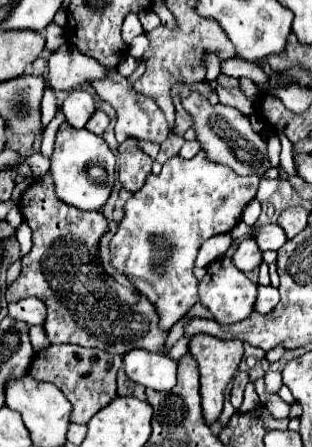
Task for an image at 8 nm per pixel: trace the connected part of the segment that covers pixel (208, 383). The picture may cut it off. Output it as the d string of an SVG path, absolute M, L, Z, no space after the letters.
M197 333L191 337L189 341L189 353L191 357L197 361L199 367L199 375L201 375L201 407L203 407L203 417L207 421L207 425L213 425L217 421L217 417L223 411L223 403L225 403L225 389L231 383L241 357L244 354L243 343L237 341L223 341L217 337L209 337L205 333Z

